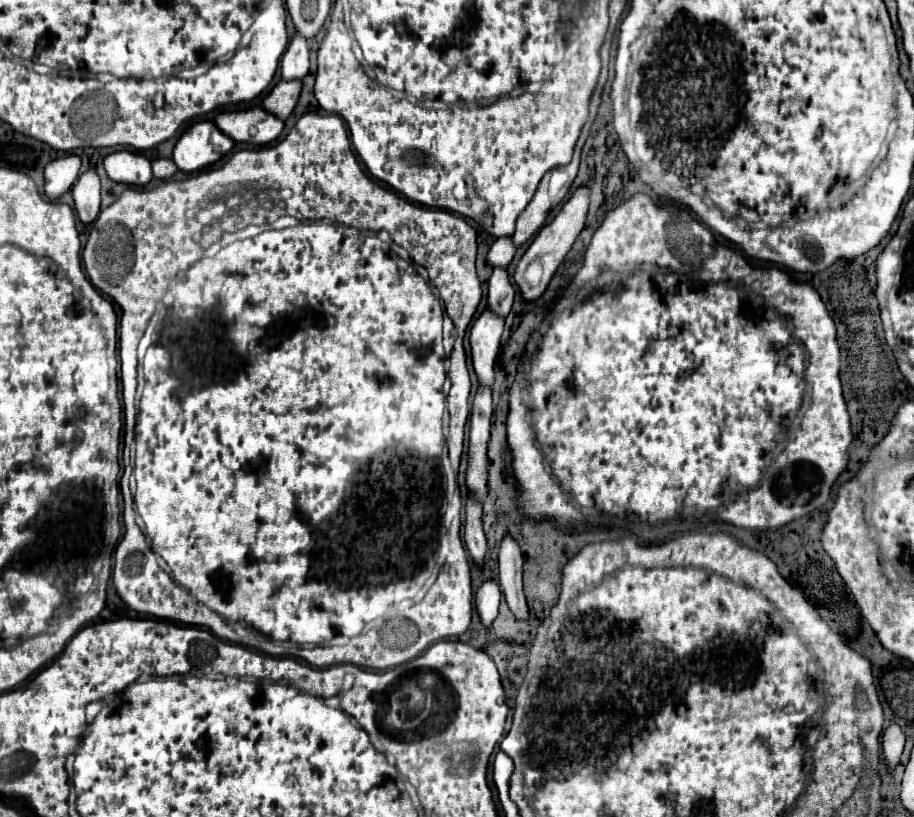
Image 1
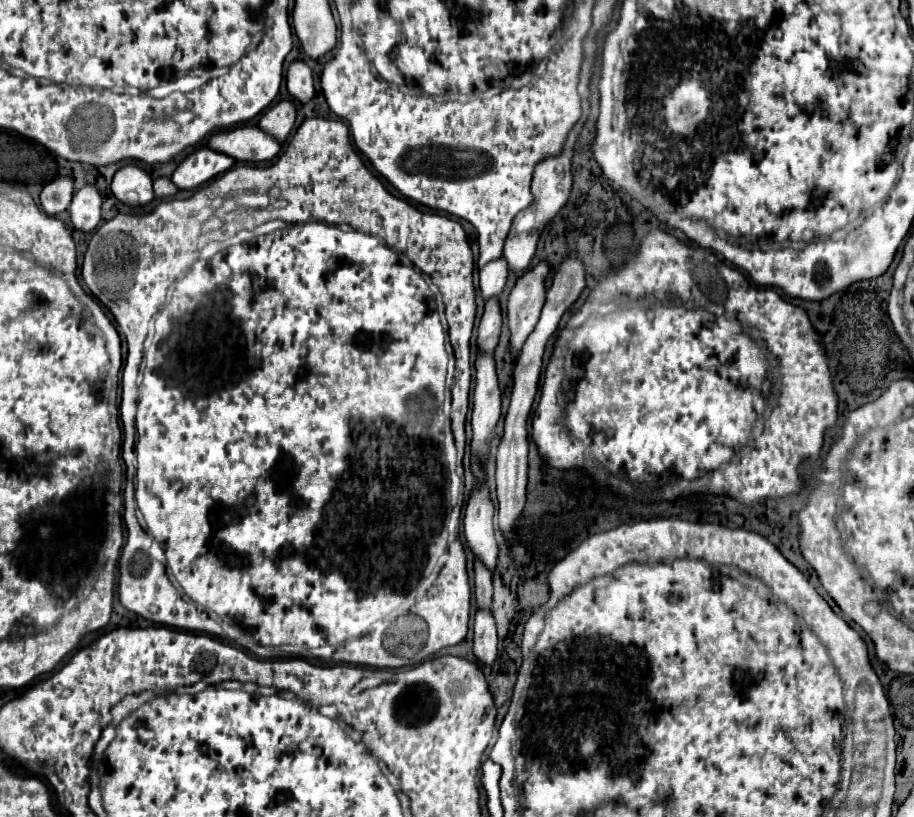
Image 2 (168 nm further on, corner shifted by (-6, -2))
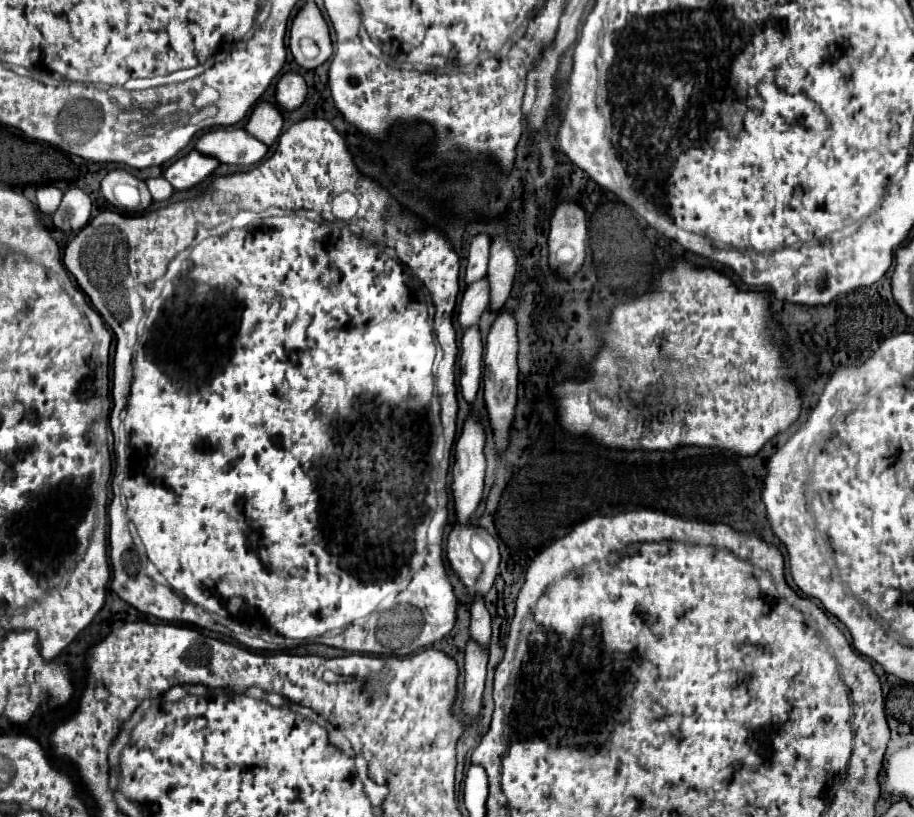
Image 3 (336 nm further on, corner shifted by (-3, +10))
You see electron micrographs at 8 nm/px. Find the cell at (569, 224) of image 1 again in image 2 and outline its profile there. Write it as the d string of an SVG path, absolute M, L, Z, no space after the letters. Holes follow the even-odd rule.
M540 262L532 270L524 272L524 276L518 278L514 290L510 292L508 304L506 304L506 320L510 328L510 356L516 362L522 344L526 342L528 334L534 330L540 310L544 306L546 296L546 274L550 272L548 262Z

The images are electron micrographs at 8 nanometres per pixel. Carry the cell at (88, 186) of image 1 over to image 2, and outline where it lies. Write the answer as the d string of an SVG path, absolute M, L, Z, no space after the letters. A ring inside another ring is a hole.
M84 186L80 192L74 194L72 204L68 208L72 226L82 232L92 232L100 222L100 206L102 196L94 186Z

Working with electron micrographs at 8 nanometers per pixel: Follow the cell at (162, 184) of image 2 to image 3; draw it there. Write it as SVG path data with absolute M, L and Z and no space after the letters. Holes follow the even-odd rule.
M159 176L159 178L149 178L147 180L147 188L149 188L149 192L151 192L151 196L153 196L153 200L167 200L169 196L171 196L171 192L173 192L173 186L163 178L163 176Z

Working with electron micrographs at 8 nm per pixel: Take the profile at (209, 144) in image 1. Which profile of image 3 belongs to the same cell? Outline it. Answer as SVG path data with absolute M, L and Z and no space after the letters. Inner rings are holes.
M193 150L187 156L183 156L181 160L173 162L165 170L163 176L171 182L173 188L187 190L187 188L203 182L207 176L211 176L211 172L217 166L219 166L219 160L217 158L209 158L207 154L201 154L201 152Z

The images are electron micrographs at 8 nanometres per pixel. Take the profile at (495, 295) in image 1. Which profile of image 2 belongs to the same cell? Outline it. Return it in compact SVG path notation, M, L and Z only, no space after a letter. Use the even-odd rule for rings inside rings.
M498 298L490 300L484 308L484 314L480 318L478 326L478 338L476 338L476 348L482 354L492 354L502 330L502 314L500 314L500 304Z

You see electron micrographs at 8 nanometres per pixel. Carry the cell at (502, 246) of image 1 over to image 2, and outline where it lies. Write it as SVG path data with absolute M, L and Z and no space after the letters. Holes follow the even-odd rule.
M504 258L494 260L492 264L486 264L480 270L480 294L486 300L498 296L506 284L506 276L508 276L508 268L504 264Z

